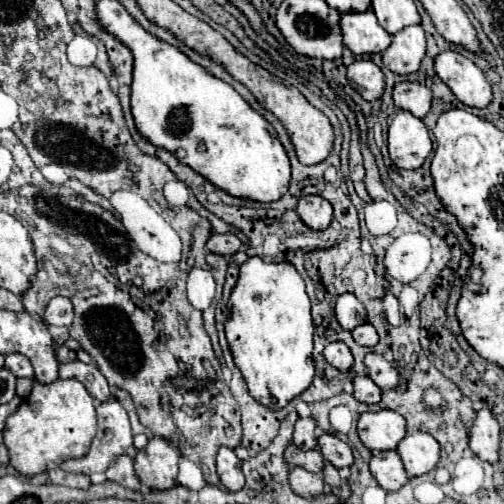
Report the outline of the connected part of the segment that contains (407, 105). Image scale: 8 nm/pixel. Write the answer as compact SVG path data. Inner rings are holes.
M399 82L393 86L393 102L397 108L423 118L431 108L431 90L419 82Z

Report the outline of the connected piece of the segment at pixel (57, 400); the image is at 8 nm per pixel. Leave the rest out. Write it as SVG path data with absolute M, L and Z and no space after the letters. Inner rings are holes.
M57 378L51 384L41 384L35 380L31 394L21 402L17 412L5 420L1 434L9 452L11 466L21 476L33 478L35 474L45 472L49 464L59 466L65 460L81 458L87 454L91 440L97 434L93 396L75 378Z

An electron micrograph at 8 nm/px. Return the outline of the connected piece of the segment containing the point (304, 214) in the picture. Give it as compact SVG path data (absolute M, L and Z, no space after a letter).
M301 196L297 214L311 230L325 230L333 220L333 208L321 196Z

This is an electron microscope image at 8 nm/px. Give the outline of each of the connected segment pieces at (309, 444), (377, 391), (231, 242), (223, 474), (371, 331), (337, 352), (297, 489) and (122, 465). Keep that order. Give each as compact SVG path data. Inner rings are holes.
M299 418L293 430L293 444L301 450L313 450L317 448L317 438L315 438L315 420L313 418Z
M355 376L353 378L355 392L353 396L365 404L377 404L381 400L381 388L369 376Z
M211 234L211 238L207 240L207 250L219 256L231 256L239 252L239 248L241 240L235 234Z
M219 448L217 452L217 474L221 478L221 484L235 492L245 486L245 478L241 472L241 460L235 456L231 448Z
M369 322L357 326L357 328L351 332L351 336L353 336L353 340L355 340L357 344L369 346L369 348L373 348L373 346L379 342L379 336L377 336L375 328L373 328Z
M331 342L331 344L327 344L325 350L323 350L323 356L339 372L349 372L349 368L353 366L353 356L351 356L349 348L343 342Z
M293 468L289 472L289 484L291 484L291 490L303 498L319 496L325 486L321 474L311 474L305 468Z
M125 454L125 456L119 456L107 470L107 478L109 480L115 480L117 484L129 488L129 490L135 490L139 492L141 490L141 482L139 478L135 476L135 470L133 470L133 460Z

